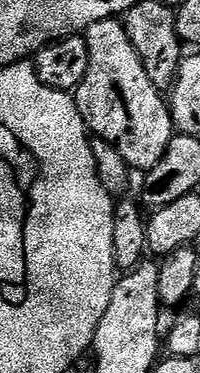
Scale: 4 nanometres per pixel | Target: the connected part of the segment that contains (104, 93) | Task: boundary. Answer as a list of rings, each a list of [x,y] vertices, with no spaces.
[[[111,19],[92,23],[84,36],[88,43],[88,75],[84,75],[84,79],[78,85],[76,100],[87,130],[94,137],[104,139],[109,145],[116,147],[116,151],[124,155],[131,170],[148,171],[156,167],[168,143],[176,135],[167,98],[154,86],[152,79],[148,79],[148,71],[144,71],[144,63],[140,55],[136,55],[136,47],[132,47],[132,39],[128,39],[128,31],[121,20]]]

